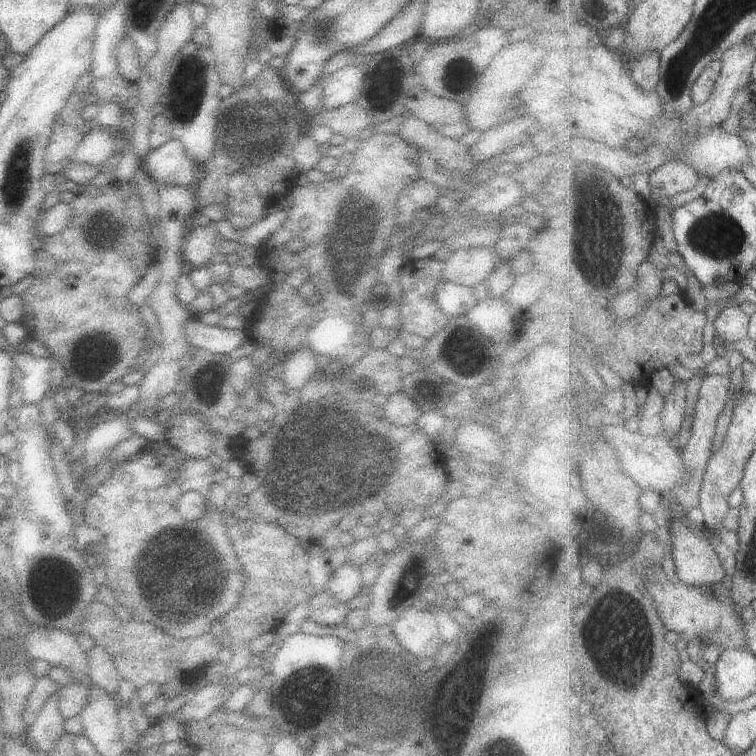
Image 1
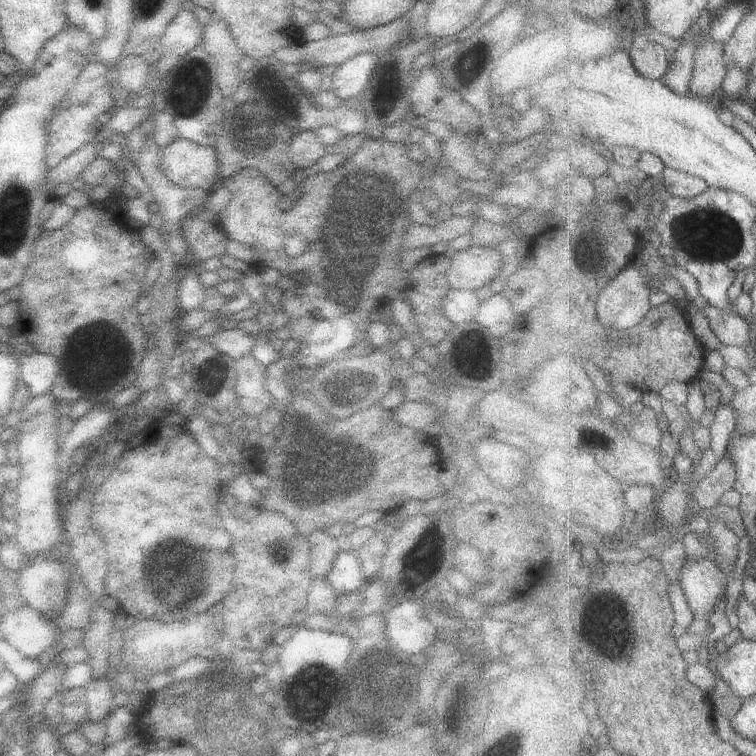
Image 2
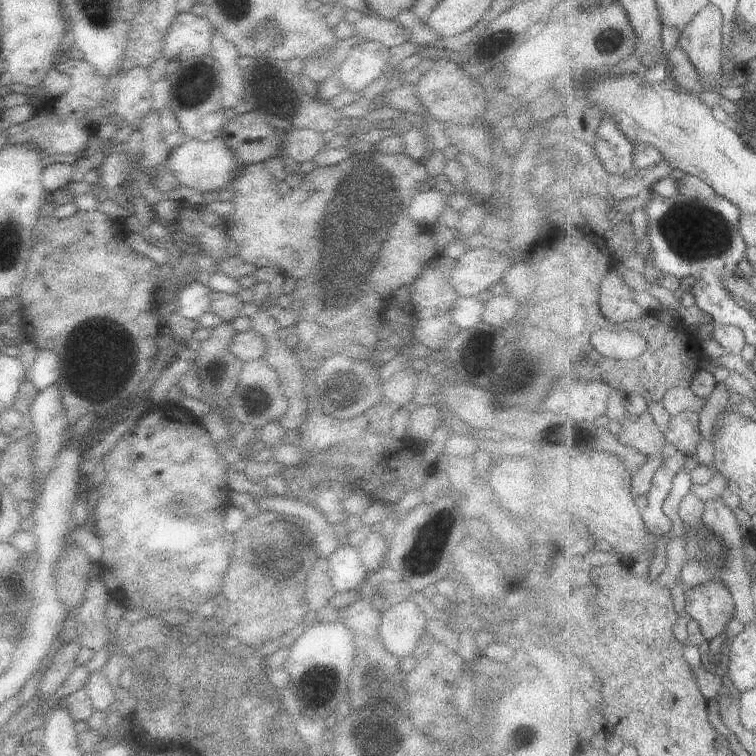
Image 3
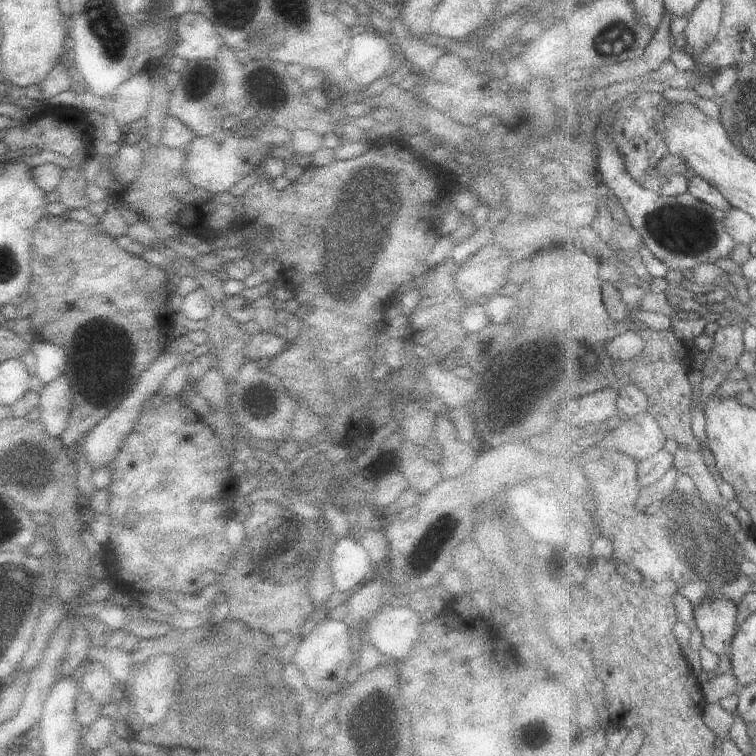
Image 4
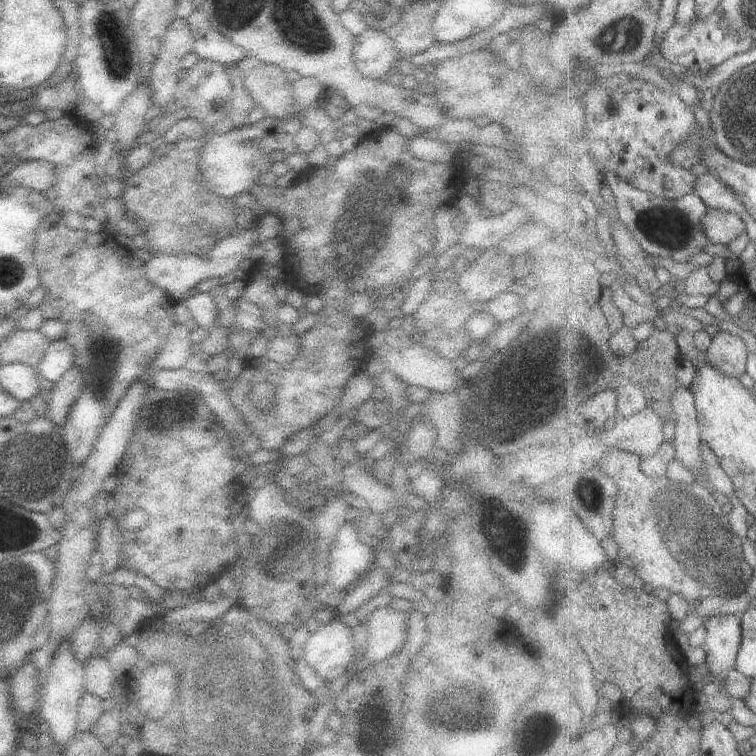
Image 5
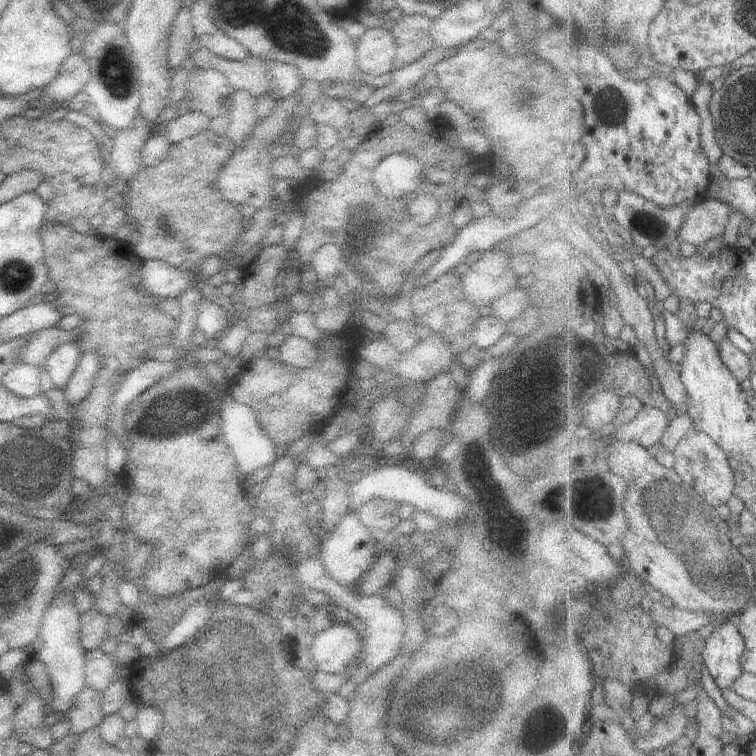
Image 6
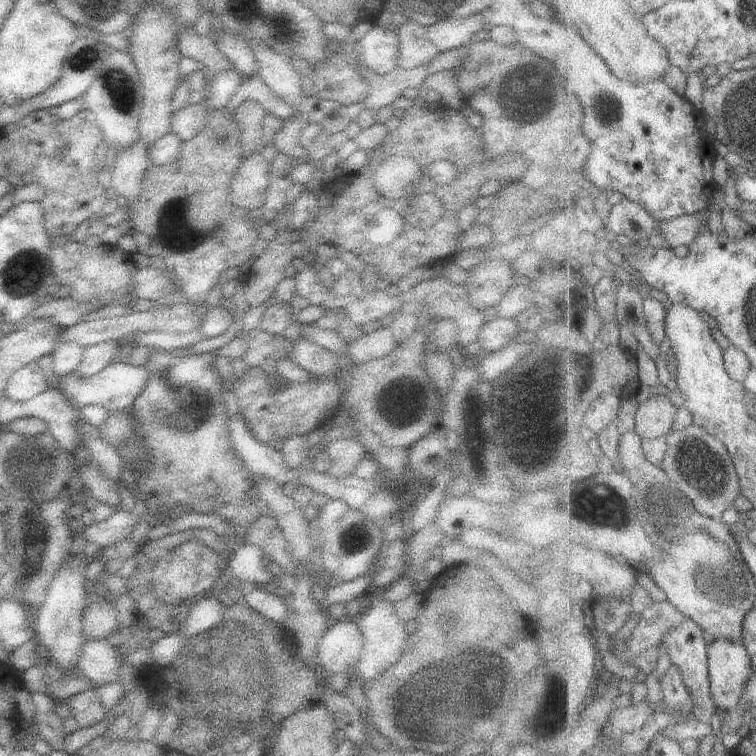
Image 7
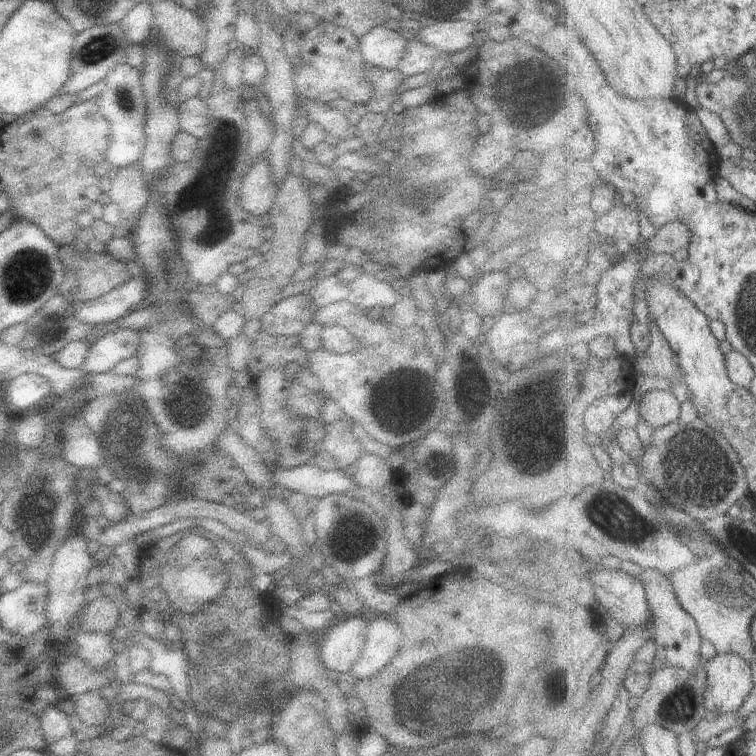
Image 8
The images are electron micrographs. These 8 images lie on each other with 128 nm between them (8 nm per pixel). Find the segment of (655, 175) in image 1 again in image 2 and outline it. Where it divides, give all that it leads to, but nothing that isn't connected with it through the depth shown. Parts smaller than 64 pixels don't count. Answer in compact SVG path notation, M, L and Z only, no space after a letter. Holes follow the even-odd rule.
M667 166L659 177L663 184L662 190L673 197L691 199L709 188L703 178Z

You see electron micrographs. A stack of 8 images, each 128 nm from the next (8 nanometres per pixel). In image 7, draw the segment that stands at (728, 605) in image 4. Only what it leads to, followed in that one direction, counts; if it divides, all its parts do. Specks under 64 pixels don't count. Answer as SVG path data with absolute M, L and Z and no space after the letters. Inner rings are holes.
M713 640L708 645L710 691L719 708L731 711L741 704L748 678L755 672L744 642Z

